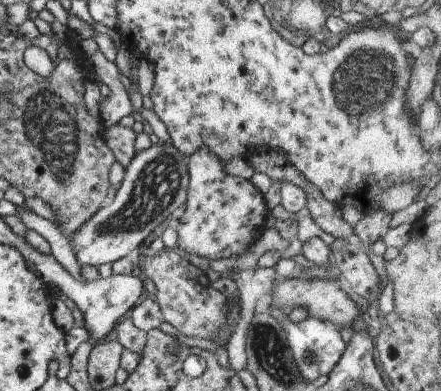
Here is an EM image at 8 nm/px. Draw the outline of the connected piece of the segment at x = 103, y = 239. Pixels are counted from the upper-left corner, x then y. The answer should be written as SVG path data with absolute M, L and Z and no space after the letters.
M153 140L148 149L135 153L132 161L126 165L124 169L124 177L119 183L118 191L114 195L114 199L102 204L100 209L92 213L88 219L84 221L84 225L80 225L78 229L72 233L72 241L69 242L74 257L81 265L98 267L101 264L114 265L118 259L131 256L141 243L142 239L162 221L170 217L170 214L185 203L186 189L188 189L188 173L187 165L184 164L183 156L167 141Z

